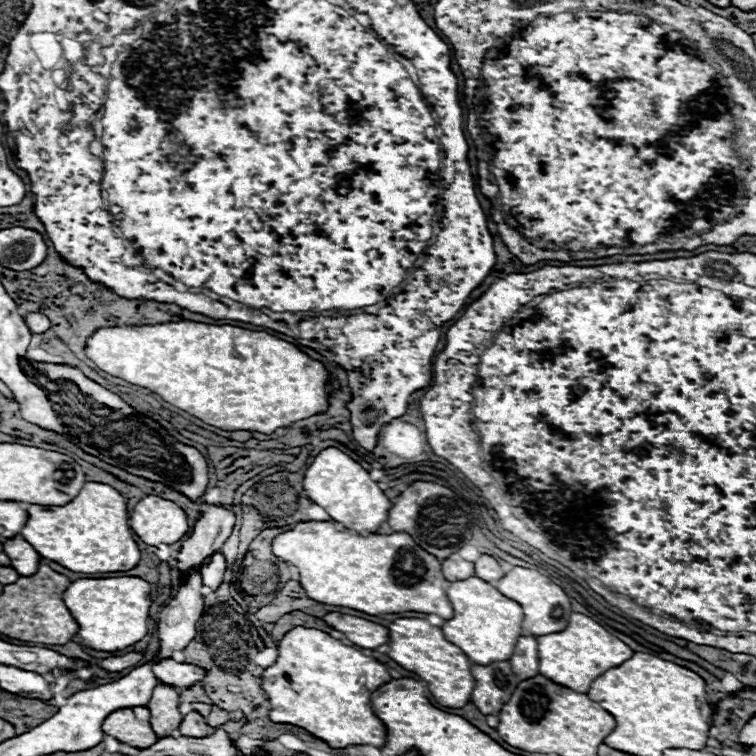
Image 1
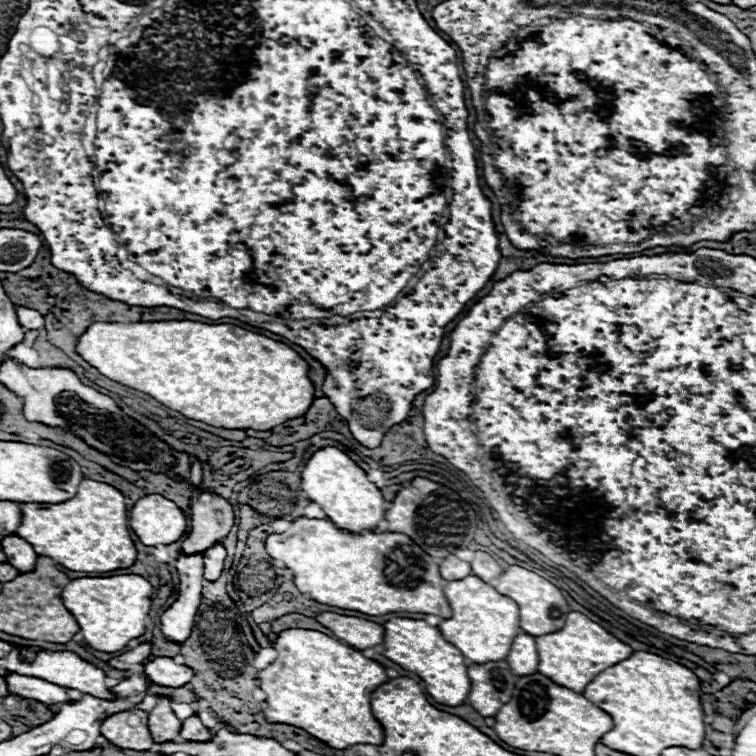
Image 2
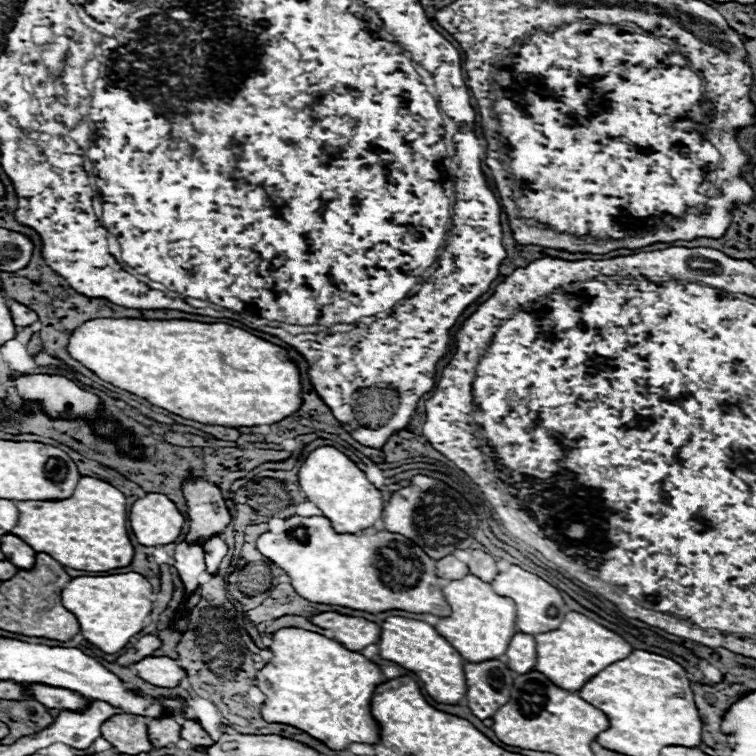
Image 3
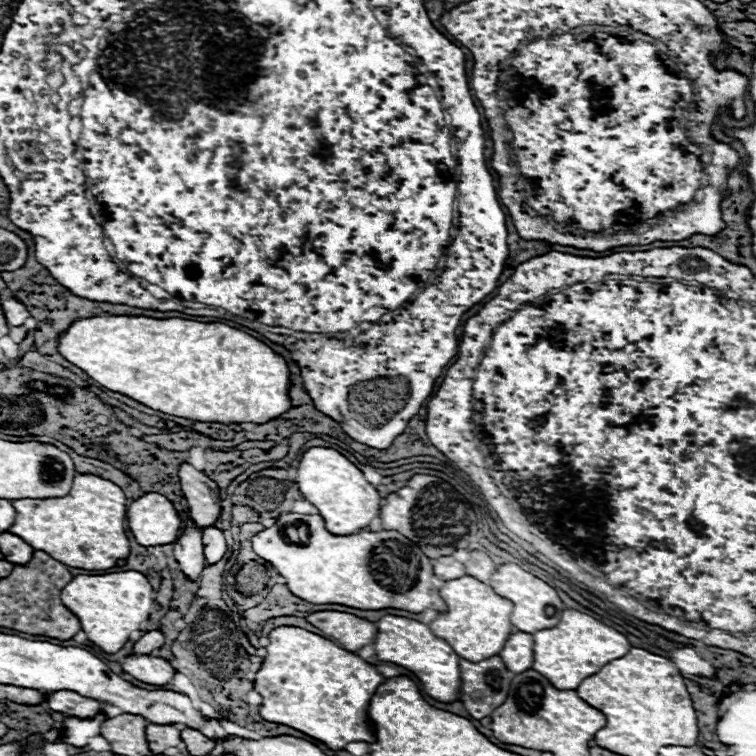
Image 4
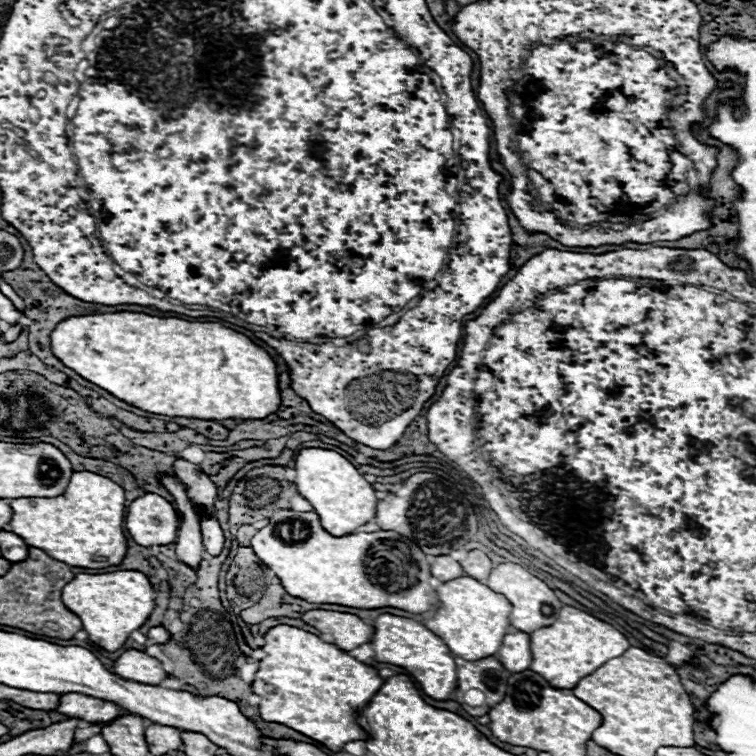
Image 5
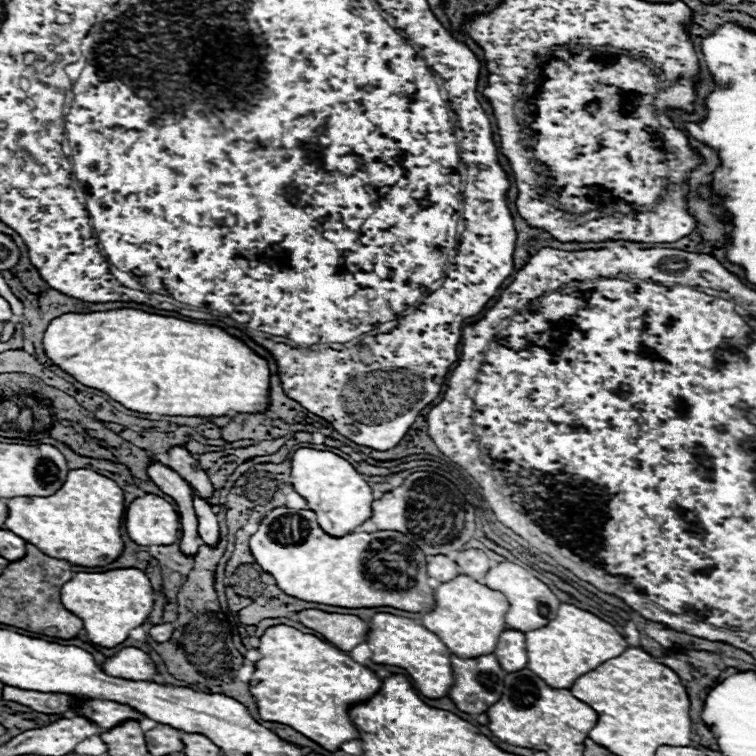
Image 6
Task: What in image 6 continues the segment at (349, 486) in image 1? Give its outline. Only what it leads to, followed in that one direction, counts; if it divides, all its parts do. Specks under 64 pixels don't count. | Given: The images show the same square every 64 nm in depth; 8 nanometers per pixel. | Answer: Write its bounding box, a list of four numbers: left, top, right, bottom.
[290,448,372,538]

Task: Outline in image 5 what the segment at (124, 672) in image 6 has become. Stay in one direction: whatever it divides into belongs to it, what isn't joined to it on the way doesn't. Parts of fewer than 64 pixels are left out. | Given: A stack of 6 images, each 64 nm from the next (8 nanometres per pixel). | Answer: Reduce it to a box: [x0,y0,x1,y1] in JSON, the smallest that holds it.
[112,648,168,684]

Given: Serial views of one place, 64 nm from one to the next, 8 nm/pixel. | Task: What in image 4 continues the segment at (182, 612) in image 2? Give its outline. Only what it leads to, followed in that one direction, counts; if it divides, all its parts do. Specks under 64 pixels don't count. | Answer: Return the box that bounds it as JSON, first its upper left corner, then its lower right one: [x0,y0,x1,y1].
[174,510,204,578]

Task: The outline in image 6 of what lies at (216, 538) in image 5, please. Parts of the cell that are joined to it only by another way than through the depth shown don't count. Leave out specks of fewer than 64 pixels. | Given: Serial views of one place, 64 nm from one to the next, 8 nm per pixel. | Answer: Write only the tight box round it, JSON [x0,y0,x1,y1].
[192,496,218,546]

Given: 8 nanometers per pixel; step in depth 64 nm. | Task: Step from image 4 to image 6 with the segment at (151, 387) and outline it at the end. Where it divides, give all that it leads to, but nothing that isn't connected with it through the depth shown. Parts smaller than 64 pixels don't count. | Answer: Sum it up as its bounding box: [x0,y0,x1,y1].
[42,308,268,416]

